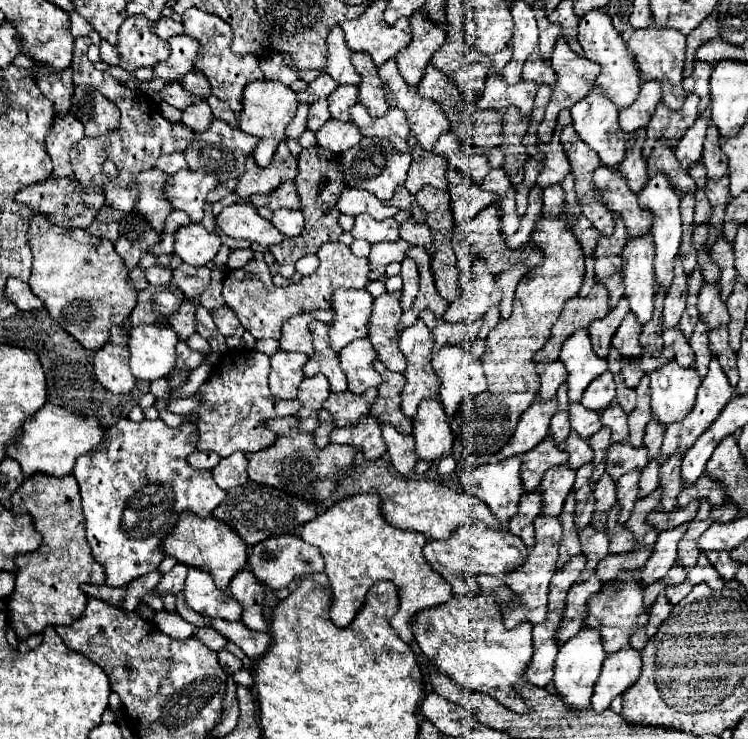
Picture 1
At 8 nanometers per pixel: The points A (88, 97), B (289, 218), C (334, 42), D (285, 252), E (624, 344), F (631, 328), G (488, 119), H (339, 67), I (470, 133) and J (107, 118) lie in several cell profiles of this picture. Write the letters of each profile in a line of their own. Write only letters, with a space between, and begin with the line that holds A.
A J
B
C H
D
E F
G I

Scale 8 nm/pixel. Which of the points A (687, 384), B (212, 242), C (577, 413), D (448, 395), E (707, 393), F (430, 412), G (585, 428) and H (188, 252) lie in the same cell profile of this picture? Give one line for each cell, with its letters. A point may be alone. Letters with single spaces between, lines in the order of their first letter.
A
B H
C G
D
E
F

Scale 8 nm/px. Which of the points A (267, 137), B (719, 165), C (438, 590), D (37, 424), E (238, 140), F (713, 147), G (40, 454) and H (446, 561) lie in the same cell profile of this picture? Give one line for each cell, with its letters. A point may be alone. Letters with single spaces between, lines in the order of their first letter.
A
B F
C
D G
E
H

